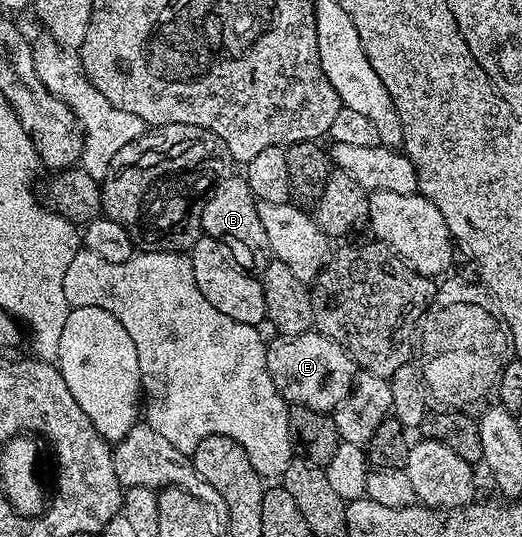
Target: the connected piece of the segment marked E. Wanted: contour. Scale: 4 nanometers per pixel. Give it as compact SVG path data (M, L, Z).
M311 332L300 336L274 336L266 348L268 376L288 404L307 406L313 410L333 412L354 386L356 363L340 344L328 336Z

